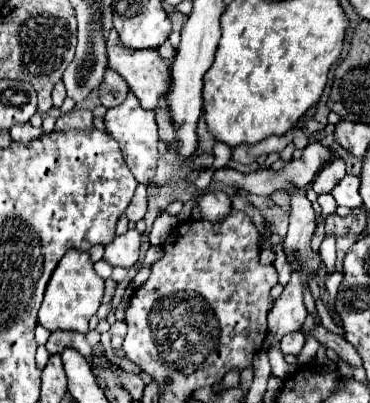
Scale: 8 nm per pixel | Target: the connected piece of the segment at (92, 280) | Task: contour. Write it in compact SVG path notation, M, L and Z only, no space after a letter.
M69 249L63 255L63 259L59 261L59 265L55 267L55 271L47 283L45 297L43 297L43 303L39 309L39 323L47 331L73 329L73 331L87 333L89 319L99 309L101 297L103 297L103 279L95 273L89 253L79 251L79 249Z

